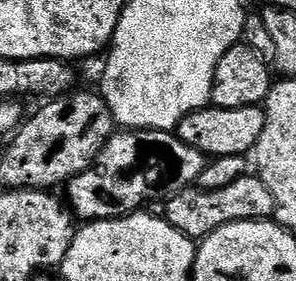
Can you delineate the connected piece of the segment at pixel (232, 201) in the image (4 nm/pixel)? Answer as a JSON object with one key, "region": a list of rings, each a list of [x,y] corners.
{"region":[[[257,175],[236,179],[236,183],[228,183],[228,187],[220,187],[220,191],[191,187],[174,194],[165,205],[164,220],[191,239],[212,235],[212,231],[233,221],[264,221],[275,216],[272,191],[268,191],[268,187]]]}

